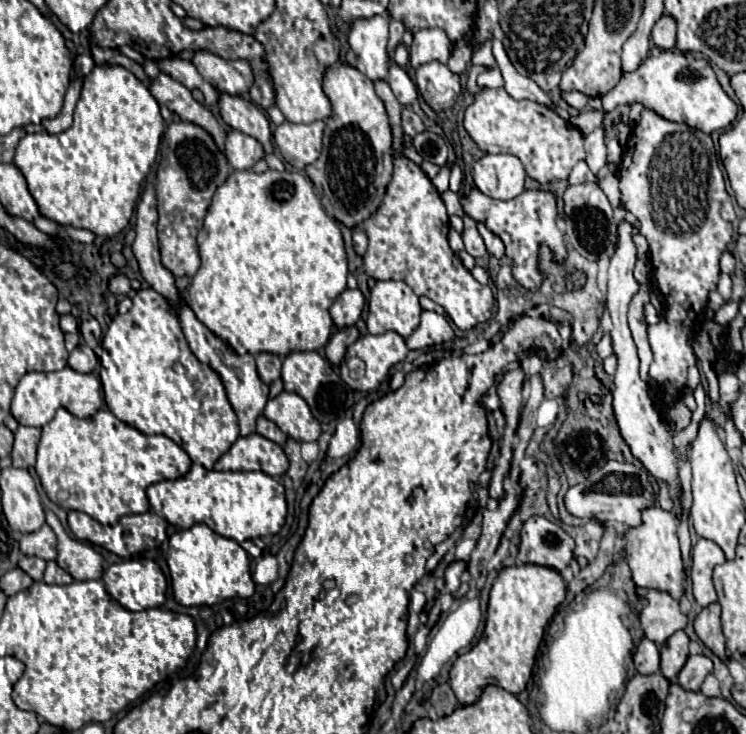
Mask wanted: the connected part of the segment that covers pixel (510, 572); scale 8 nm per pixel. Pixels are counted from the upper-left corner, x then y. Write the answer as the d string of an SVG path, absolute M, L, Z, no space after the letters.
M524 564L524 566L510 566L504 568L492 590L486 614L486 628L482 638L470 652L456 658L450 668L450 688L458 698L458 706L476 704L482 690L486 686L502 686L510 694L520 694L534 668L536 652L544 636L544 628L554 616L558 604L566 596L566 586L562 576L544 566Z

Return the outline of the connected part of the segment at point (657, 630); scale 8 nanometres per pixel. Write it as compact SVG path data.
M638 588L638 594L648 598L648 604L640 612L640 624L646 638L656 646L662 646L674 632L686 628L688 618L680 612L680 604L672 596L644 588Z

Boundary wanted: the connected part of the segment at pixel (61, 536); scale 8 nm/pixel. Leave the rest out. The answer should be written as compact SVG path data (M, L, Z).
M46 510L46 524L58 538L58 566L76 580L98 580L102 576L102 556L86 542L70 538L54 512Z

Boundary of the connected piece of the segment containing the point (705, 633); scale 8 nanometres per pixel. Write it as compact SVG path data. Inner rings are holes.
M710 604L706 606L694 620L694 630L698 638L710 648L724 664L728 664L728 654L724 646L724 634L720 628L720 604Z

